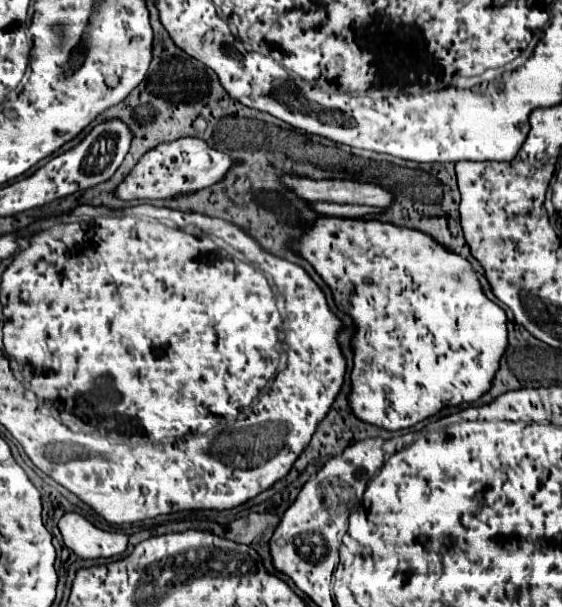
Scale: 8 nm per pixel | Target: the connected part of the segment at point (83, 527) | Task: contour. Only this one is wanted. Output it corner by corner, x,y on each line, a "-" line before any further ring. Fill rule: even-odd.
69,512
59,520
59,530
65,546
83,560
111,558
127,550
127,534
95,528
91,522
75,512

